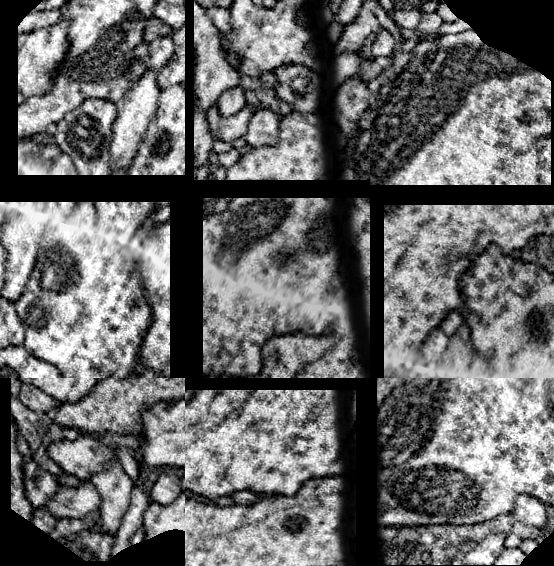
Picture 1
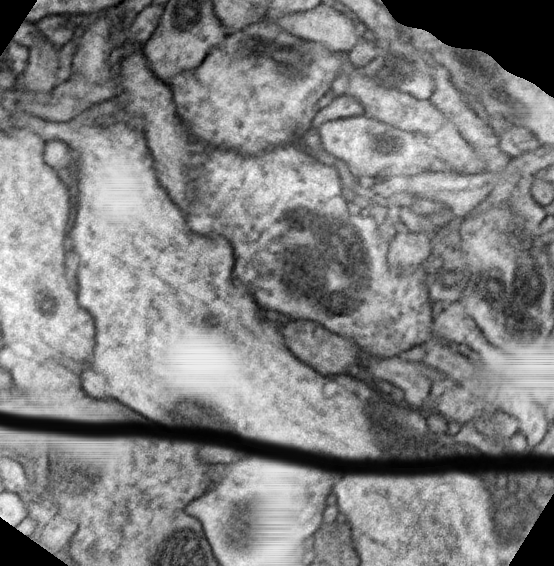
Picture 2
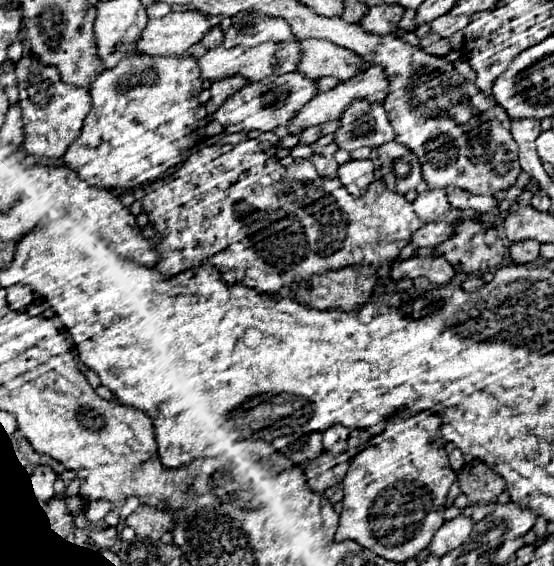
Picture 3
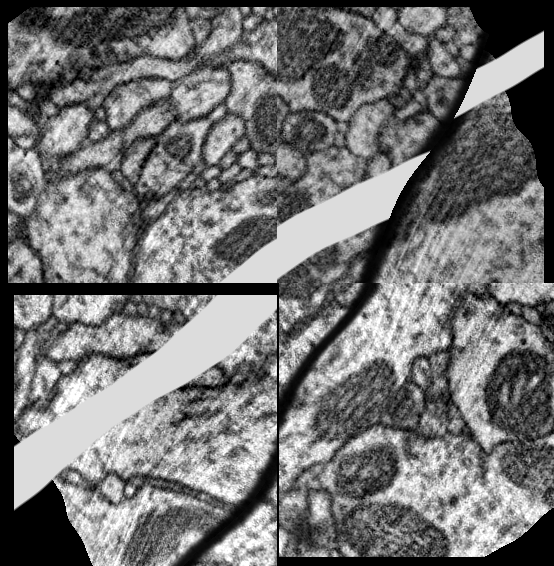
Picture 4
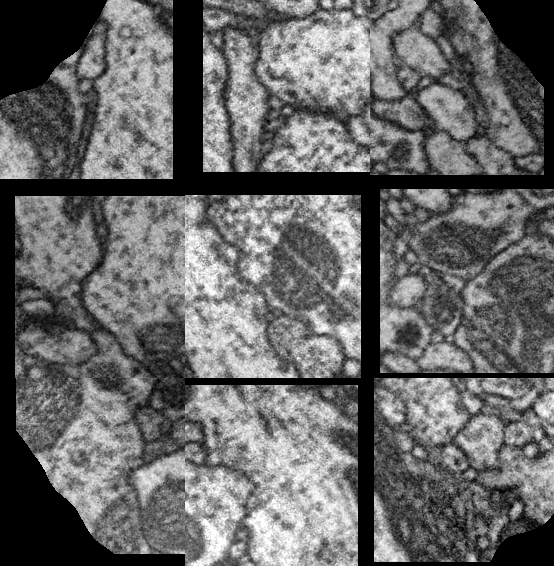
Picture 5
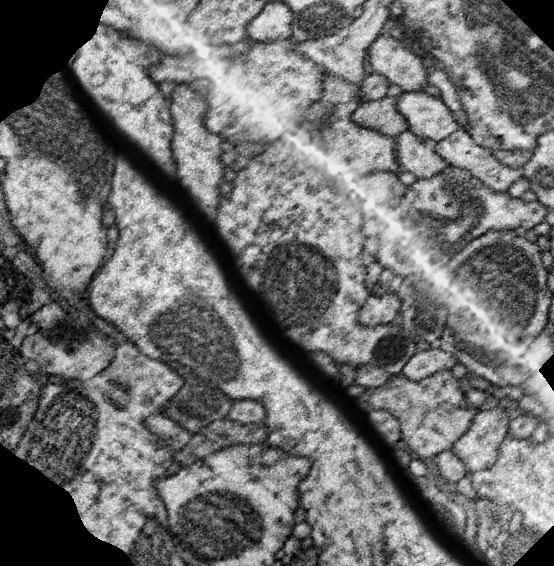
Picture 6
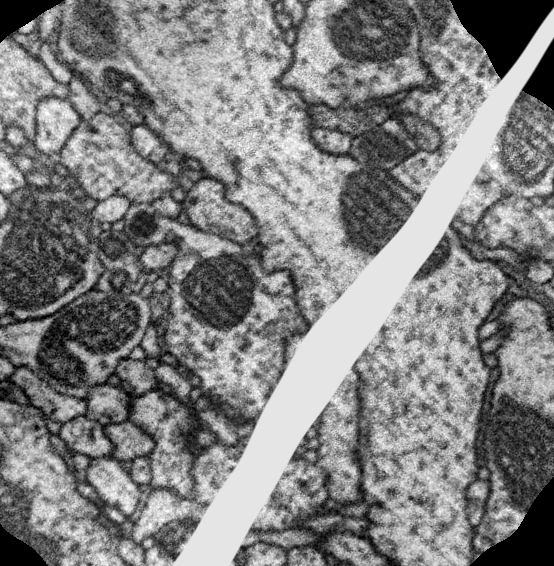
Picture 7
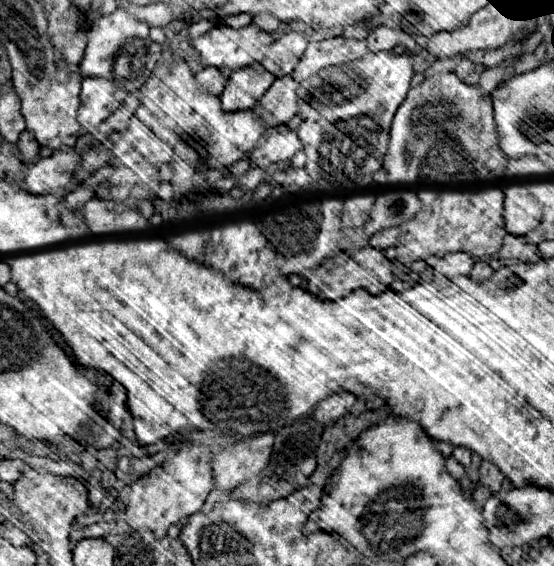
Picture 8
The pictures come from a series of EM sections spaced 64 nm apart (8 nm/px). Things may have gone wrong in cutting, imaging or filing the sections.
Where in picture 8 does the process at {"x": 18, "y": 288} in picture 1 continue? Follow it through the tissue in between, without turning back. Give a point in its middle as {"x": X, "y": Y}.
{"x": 221, "y": 47}

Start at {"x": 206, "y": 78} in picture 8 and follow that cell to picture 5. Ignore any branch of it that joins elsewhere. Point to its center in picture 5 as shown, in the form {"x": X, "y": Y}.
{"x": 407, "y": 76}

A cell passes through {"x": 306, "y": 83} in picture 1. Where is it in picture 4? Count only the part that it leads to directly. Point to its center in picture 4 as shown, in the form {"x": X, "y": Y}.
{"x": 309, "y": 131}

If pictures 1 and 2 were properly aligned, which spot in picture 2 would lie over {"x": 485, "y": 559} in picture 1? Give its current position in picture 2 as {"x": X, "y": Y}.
{"x": 15, "y": 483}

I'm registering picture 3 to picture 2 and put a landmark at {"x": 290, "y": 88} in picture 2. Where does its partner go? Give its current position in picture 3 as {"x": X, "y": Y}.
{"x": 171, "y": 102}

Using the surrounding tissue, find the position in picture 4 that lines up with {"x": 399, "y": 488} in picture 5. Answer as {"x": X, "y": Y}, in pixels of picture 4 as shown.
{"x": 465, "y": 179}

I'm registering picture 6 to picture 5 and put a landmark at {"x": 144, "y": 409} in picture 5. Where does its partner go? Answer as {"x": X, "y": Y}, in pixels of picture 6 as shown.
{"x": 168, "y": 424}

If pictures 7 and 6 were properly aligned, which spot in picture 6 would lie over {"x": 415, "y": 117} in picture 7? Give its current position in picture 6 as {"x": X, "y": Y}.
{"x": 164, "y": 438}

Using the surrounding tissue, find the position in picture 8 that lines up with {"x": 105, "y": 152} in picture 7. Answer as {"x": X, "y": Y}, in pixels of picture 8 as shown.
{"x": 473, "y": 225}

